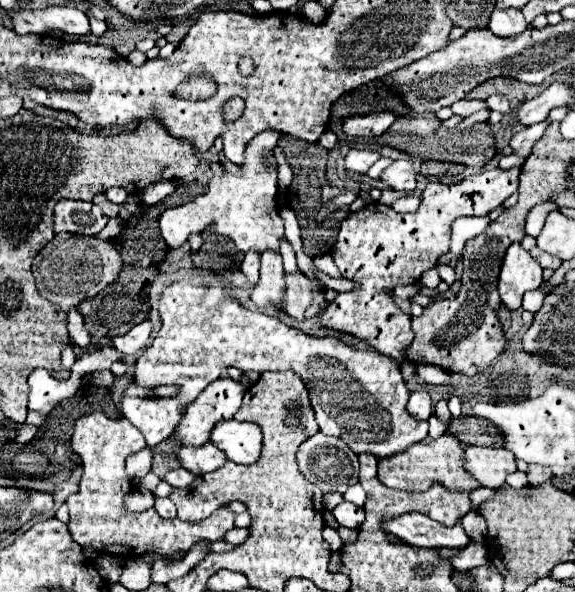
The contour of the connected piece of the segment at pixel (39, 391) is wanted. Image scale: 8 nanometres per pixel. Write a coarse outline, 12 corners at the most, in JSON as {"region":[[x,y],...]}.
{"region":[[47,370],[29,374],[29,408],[49,414],[81,386],[81,372],[55,380]]}

